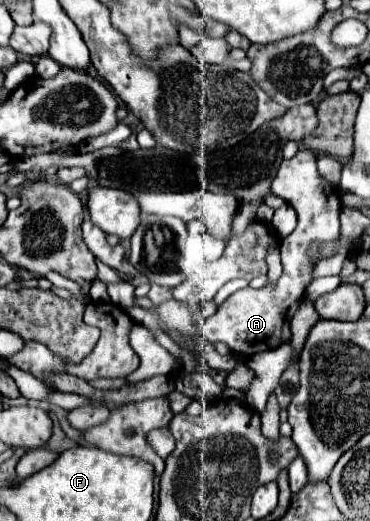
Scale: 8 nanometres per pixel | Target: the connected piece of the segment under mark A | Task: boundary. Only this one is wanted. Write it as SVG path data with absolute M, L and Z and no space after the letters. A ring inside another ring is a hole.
M301 150L291 158L283 160L279 166L279 172L271 184L271 192L285 202L289 202L297 212L297 228L281 240L281 260L283 260L283 274L277 280L275 286L265 286L259 290L243 288L231 298L227 298L213 316L203 320L199 324L199 332L209 342L225 342L235 354L241 354L243 358L249 358L253 354L273 350L289 340L289 320L299 308L305 288L311 282L311 270L313 264L307 258L305 250L311 242L323 242L323 240L335 240L341 236L341 196L339 190L327 182L317 172L317 154L313 150Z

